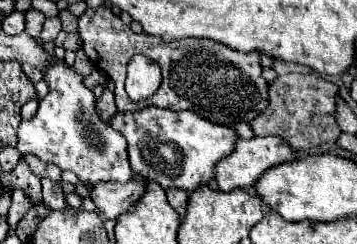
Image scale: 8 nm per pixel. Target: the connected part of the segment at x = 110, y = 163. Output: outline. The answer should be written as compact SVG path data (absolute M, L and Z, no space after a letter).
M59 62L49 66L43 76L49 84L49 94L39 100L39 110L31 120L19 124L19 144L17 150L25 154L35 154L43 162L57 164L61 170L75 172L83 182L127 182L133 178L127 142L115 132L107 122L97 116L95 94L83 84L83 76L71 66Z

